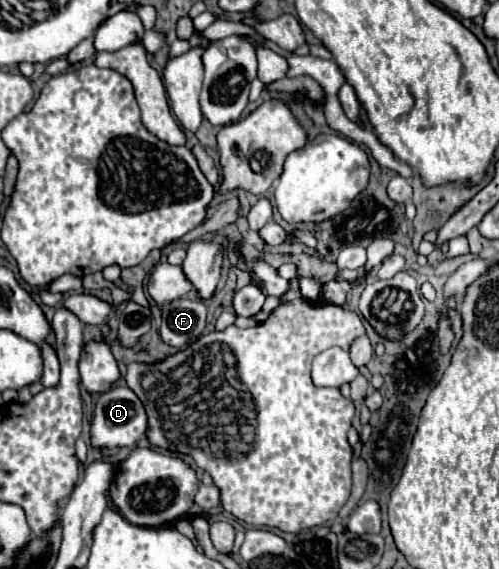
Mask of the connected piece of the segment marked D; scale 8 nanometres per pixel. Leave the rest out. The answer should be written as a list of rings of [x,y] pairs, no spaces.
[[[110,387],[96,399],[94,415],[90,421],[90,441],[94,449],[132,447],[146,431],[146,411],[142,401],[128,387]]]

